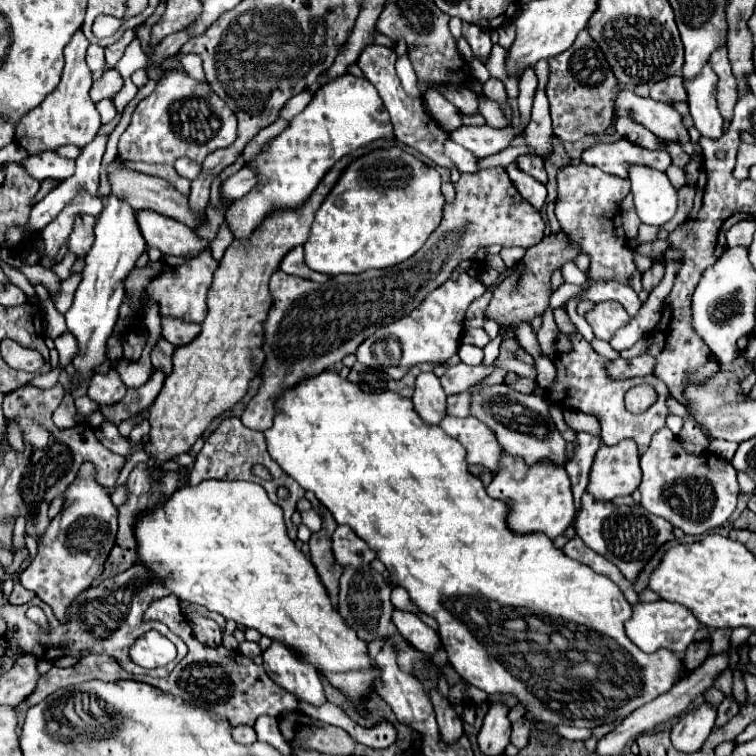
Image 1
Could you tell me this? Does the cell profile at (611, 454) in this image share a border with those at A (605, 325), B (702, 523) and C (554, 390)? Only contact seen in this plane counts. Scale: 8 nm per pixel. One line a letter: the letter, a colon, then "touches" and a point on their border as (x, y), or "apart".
A: apart
B: touches (641, 472)
C: touches (623, 440)

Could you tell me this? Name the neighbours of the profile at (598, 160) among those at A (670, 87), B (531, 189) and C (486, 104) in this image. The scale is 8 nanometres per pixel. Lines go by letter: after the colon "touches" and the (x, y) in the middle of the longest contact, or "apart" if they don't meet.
A: apart
B: apart
C: apart

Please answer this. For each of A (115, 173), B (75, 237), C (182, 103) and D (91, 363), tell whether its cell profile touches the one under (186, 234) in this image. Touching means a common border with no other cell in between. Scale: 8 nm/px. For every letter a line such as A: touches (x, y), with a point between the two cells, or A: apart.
A: touches (166, 216)
B: apart
C: apart
D: touches (139, 230)

